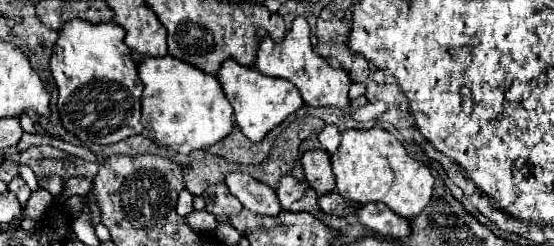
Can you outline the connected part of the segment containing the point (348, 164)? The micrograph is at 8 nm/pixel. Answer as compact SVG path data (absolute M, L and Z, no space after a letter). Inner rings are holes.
M383 128L345 130L337 152L331 154L331 166L337 180L337 190L343 198L361 204L383 202L407 220L421 214L433 192L435 178L429 168L413 160L403 144Z

